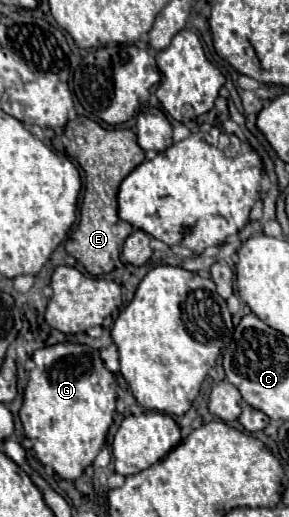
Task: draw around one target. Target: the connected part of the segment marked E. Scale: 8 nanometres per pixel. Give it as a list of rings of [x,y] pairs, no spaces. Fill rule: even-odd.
[[[76,117],[68,121],[64,129],[66,155],[76,159],[86,173],[86,191],[80,207],[80,223],[66,241],[66,253],[72,255],[90,275],[106,275],[114,269],[118,261],[120,247],[132,233],[132,225],[120,221],[116,193],[122,179],[144,161],[144,151],[140,149],[136,135],[130,129],[104,129],[96,121],[86,117]]]

